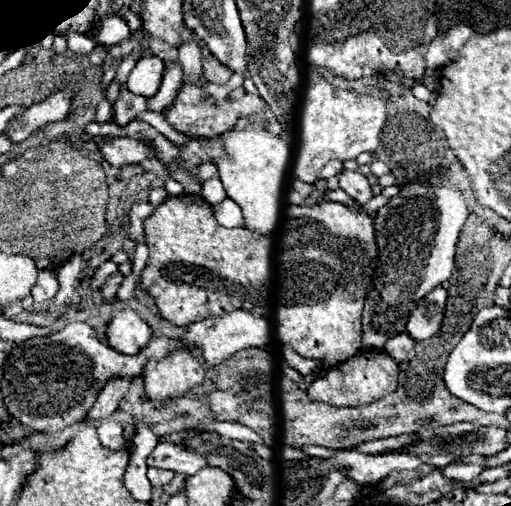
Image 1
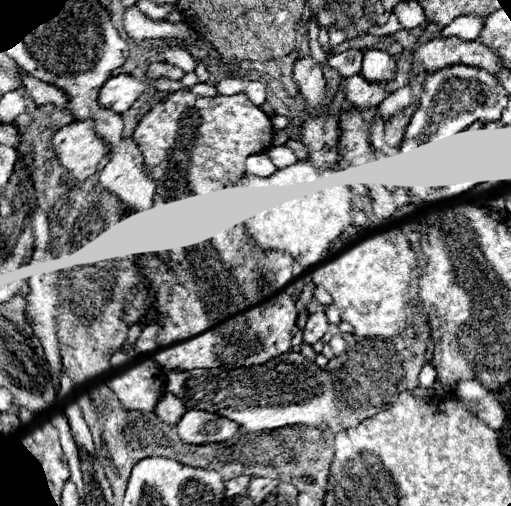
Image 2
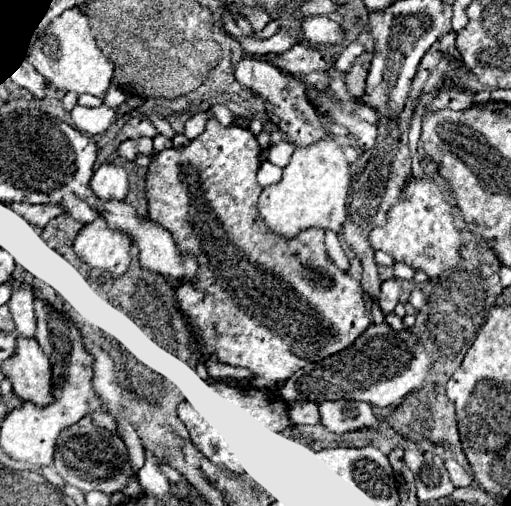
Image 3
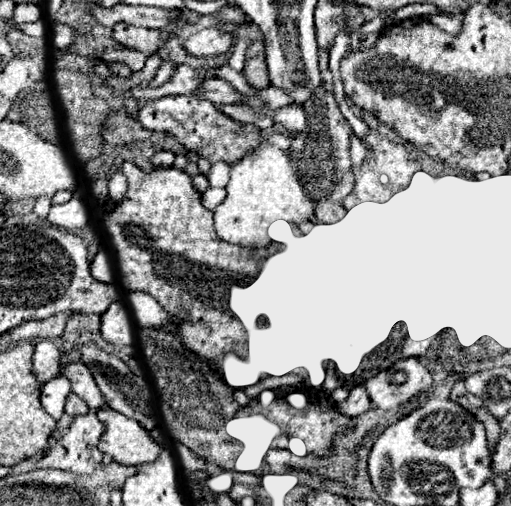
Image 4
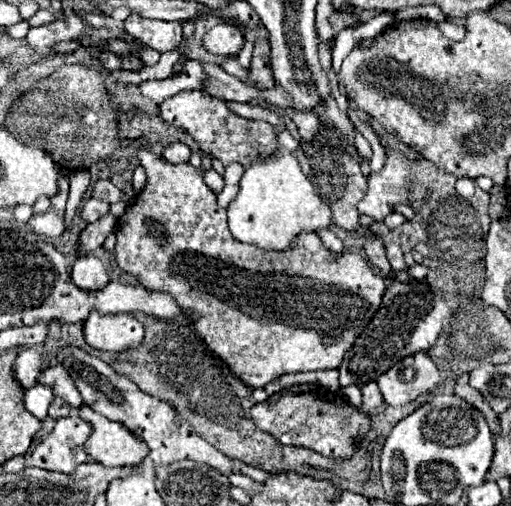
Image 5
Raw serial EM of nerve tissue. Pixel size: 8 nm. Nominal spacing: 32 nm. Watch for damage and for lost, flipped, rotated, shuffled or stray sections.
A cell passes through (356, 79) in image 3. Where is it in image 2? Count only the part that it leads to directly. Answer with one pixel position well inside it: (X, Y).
(396, 127)

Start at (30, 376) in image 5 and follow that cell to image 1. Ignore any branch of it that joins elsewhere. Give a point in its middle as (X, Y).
(111, 436)

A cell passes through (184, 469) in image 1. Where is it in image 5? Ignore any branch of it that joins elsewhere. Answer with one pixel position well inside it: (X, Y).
(59, 378)

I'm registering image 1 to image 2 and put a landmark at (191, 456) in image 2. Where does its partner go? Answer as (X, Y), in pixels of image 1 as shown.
(455, 328)

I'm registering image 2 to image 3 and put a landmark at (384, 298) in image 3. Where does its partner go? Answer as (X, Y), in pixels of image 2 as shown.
(309, 331)

